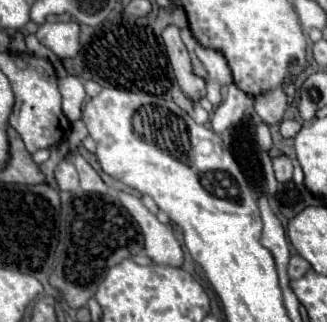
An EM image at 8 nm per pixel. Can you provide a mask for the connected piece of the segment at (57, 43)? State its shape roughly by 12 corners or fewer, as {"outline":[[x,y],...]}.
{"outline":[[76,21],[42,23],[36,37],[56,57],[76,57]]}

